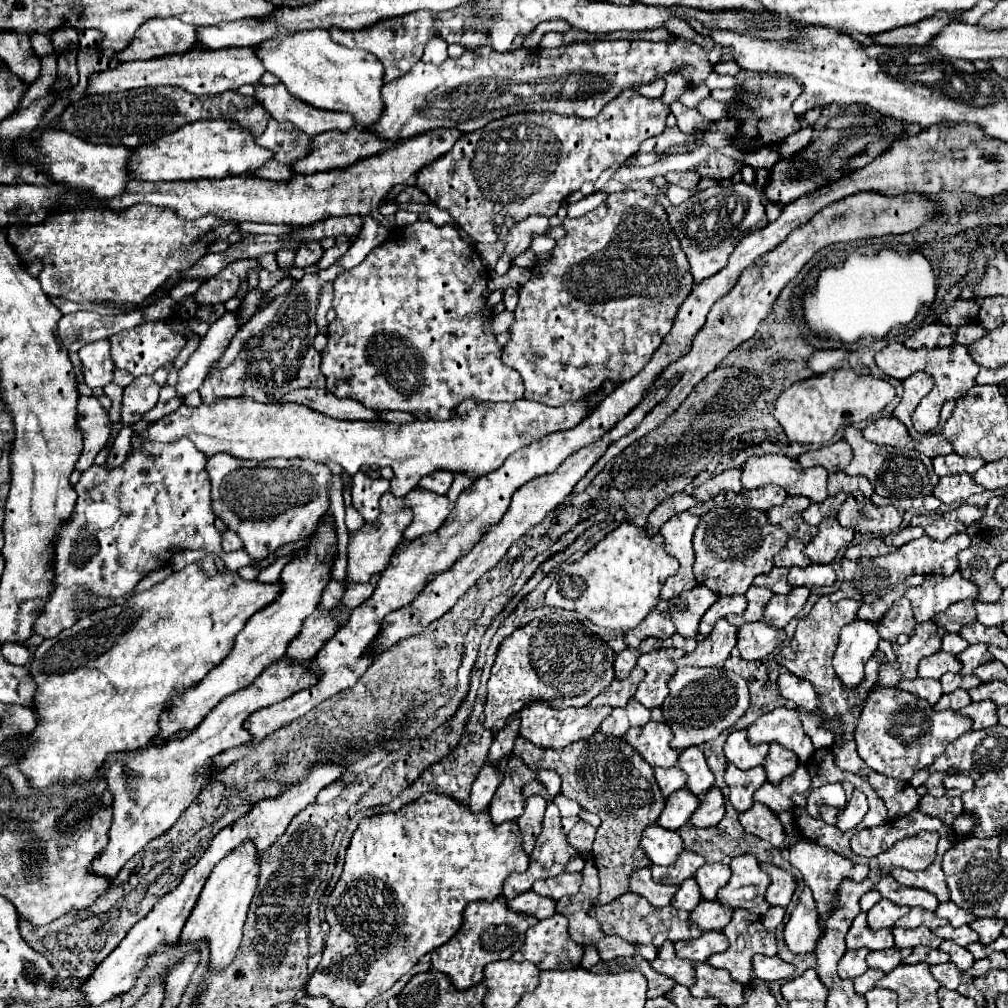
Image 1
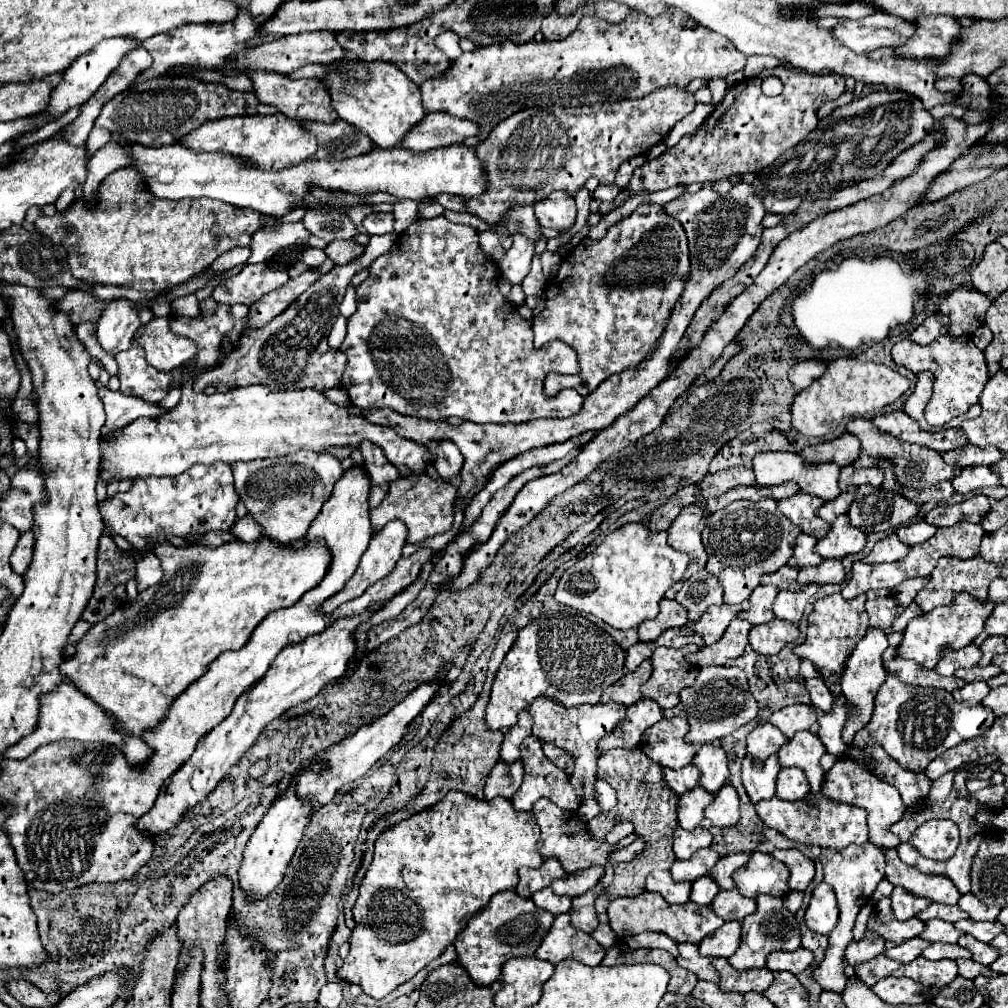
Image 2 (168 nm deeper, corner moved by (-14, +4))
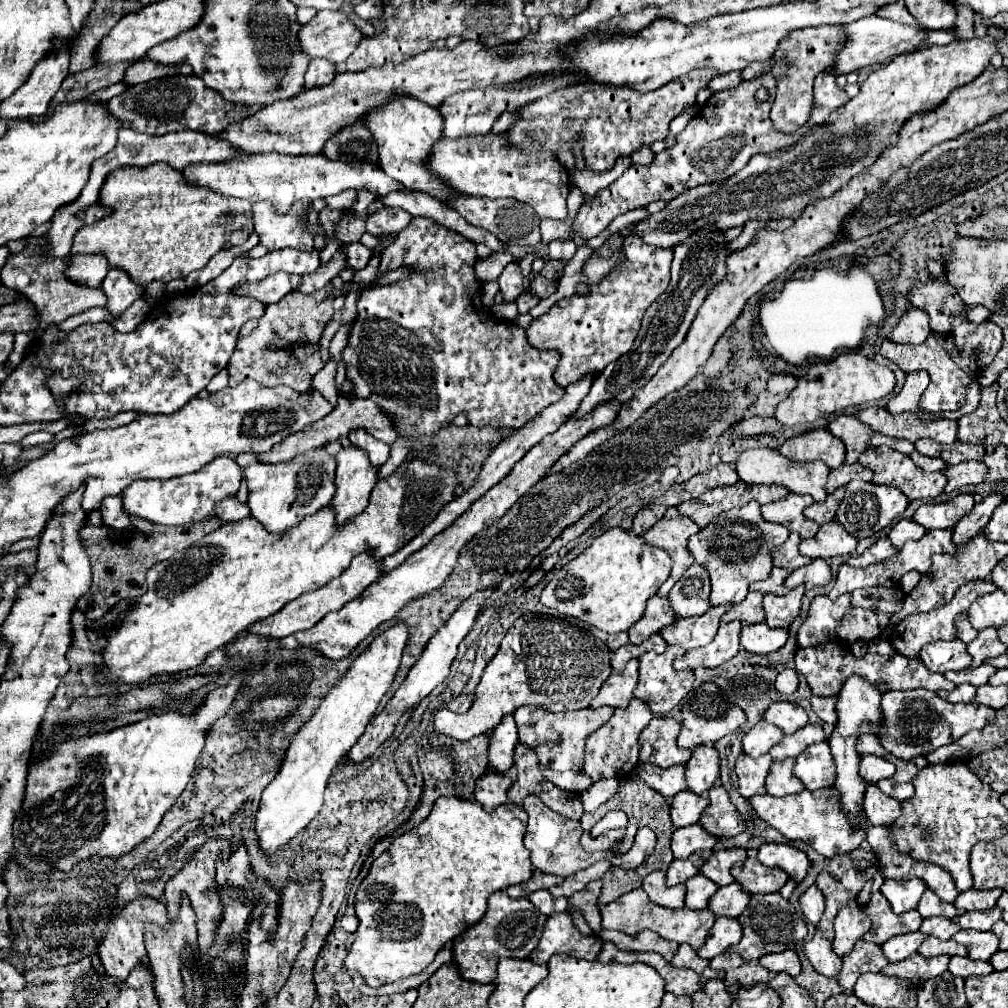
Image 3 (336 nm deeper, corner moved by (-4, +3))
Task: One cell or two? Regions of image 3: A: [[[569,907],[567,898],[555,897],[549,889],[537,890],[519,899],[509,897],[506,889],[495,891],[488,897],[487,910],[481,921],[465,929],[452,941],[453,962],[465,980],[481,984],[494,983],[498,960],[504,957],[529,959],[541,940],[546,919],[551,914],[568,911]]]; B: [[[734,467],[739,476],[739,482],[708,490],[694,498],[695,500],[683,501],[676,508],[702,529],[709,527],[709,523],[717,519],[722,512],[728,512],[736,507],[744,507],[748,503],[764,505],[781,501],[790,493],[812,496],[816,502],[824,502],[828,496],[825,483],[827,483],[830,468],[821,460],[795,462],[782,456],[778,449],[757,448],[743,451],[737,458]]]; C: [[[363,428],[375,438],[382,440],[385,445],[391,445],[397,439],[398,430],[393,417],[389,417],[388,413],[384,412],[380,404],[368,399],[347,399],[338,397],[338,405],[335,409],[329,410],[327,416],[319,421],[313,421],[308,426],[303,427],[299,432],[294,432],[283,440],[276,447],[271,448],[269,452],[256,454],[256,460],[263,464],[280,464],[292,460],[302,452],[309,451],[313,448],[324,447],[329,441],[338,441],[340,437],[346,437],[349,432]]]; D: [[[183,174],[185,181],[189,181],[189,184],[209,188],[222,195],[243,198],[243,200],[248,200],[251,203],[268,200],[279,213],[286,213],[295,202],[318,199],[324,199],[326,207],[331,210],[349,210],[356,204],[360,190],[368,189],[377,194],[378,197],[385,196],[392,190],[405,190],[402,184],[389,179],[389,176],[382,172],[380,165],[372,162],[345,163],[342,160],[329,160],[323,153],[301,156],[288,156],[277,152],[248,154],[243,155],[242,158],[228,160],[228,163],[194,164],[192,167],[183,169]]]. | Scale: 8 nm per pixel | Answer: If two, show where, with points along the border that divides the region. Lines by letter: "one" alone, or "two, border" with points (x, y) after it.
A: two, border (526, 898), (537, 908), (547, 917)
B: two, border (740, 481), (751, 484), (782, 484), (789, 493)
C: one
D: two, border (357, 191), (349, 188), (322, 198)

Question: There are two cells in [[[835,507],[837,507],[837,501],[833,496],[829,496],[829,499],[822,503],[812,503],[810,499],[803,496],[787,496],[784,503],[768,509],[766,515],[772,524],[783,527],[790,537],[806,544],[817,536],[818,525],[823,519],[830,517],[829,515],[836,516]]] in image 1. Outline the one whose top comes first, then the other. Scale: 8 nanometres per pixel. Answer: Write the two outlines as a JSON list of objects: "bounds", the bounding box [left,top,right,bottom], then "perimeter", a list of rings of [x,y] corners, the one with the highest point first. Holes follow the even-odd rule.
[{"bounds":[767,496,818,543],"perimeter":[[[787,496],[785,502],[768,509],[767,518],[772,524],[783,527],[790,537],[809,543],[817,536],[818,526],[809,525],[802,516],[803,511],[812,505],[803,496]]]},{"bounds":[802,496,837,526],"perimeter":[[[829,496],[827,501],[822,503],[812,503],[805,511],[802,516],[805,522],[812,526],[818,526],[823,519],[830,517],[829,515],[835,515],[835,507],[837,507],[837,501],[835,497]]]}]

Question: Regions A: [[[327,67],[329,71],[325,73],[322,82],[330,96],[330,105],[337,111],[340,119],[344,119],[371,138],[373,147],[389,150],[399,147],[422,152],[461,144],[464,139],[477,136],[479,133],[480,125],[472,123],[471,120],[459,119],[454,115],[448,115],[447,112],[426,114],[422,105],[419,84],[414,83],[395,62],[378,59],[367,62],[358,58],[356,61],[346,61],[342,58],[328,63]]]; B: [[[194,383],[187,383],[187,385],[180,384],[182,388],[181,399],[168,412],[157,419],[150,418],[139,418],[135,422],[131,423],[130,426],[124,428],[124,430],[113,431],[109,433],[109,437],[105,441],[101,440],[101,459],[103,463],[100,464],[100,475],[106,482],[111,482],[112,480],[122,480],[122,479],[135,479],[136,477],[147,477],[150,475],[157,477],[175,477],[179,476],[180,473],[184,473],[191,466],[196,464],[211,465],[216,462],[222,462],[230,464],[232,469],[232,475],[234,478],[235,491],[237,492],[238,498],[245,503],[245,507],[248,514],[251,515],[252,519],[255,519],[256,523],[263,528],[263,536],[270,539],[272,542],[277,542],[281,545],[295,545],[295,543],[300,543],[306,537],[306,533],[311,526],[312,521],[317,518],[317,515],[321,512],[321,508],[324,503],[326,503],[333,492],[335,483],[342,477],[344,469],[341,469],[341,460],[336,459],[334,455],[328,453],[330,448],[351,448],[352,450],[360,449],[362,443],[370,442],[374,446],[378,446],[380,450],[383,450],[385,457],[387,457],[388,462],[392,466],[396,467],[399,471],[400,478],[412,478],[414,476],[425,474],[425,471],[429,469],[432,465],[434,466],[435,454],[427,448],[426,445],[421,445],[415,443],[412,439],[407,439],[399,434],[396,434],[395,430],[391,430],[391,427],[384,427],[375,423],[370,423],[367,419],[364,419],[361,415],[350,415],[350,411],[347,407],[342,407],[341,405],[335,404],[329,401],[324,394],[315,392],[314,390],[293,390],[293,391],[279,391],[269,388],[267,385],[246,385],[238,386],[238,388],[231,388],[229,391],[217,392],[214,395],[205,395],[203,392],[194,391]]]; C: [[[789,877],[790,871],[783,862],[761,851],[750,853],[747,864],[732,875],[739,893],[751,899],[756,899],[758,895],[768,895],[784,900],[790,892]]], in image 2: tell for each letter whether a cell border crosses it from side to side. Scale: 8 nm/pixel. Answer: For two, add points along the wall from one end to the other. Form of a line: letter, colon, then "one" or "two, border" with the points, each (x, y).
A: two, border (426, 115), (400, 139), (398, 146)
B: two, border (327, 450), (315, 452), (313, 450), (301, 449), (283, 456), (234, 460), (230, 464)
C: one

